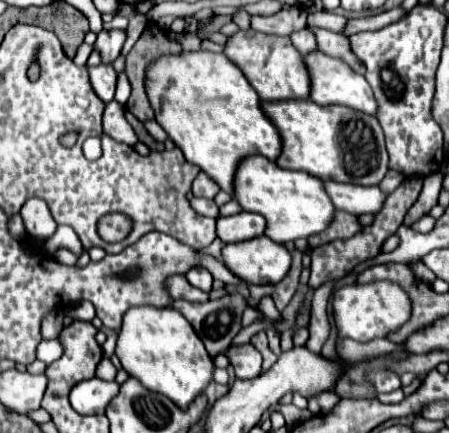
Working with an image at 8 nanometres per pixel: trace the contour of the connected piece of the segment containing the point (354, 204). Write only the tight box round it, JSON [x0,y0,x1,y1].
[325,182,387,214]

